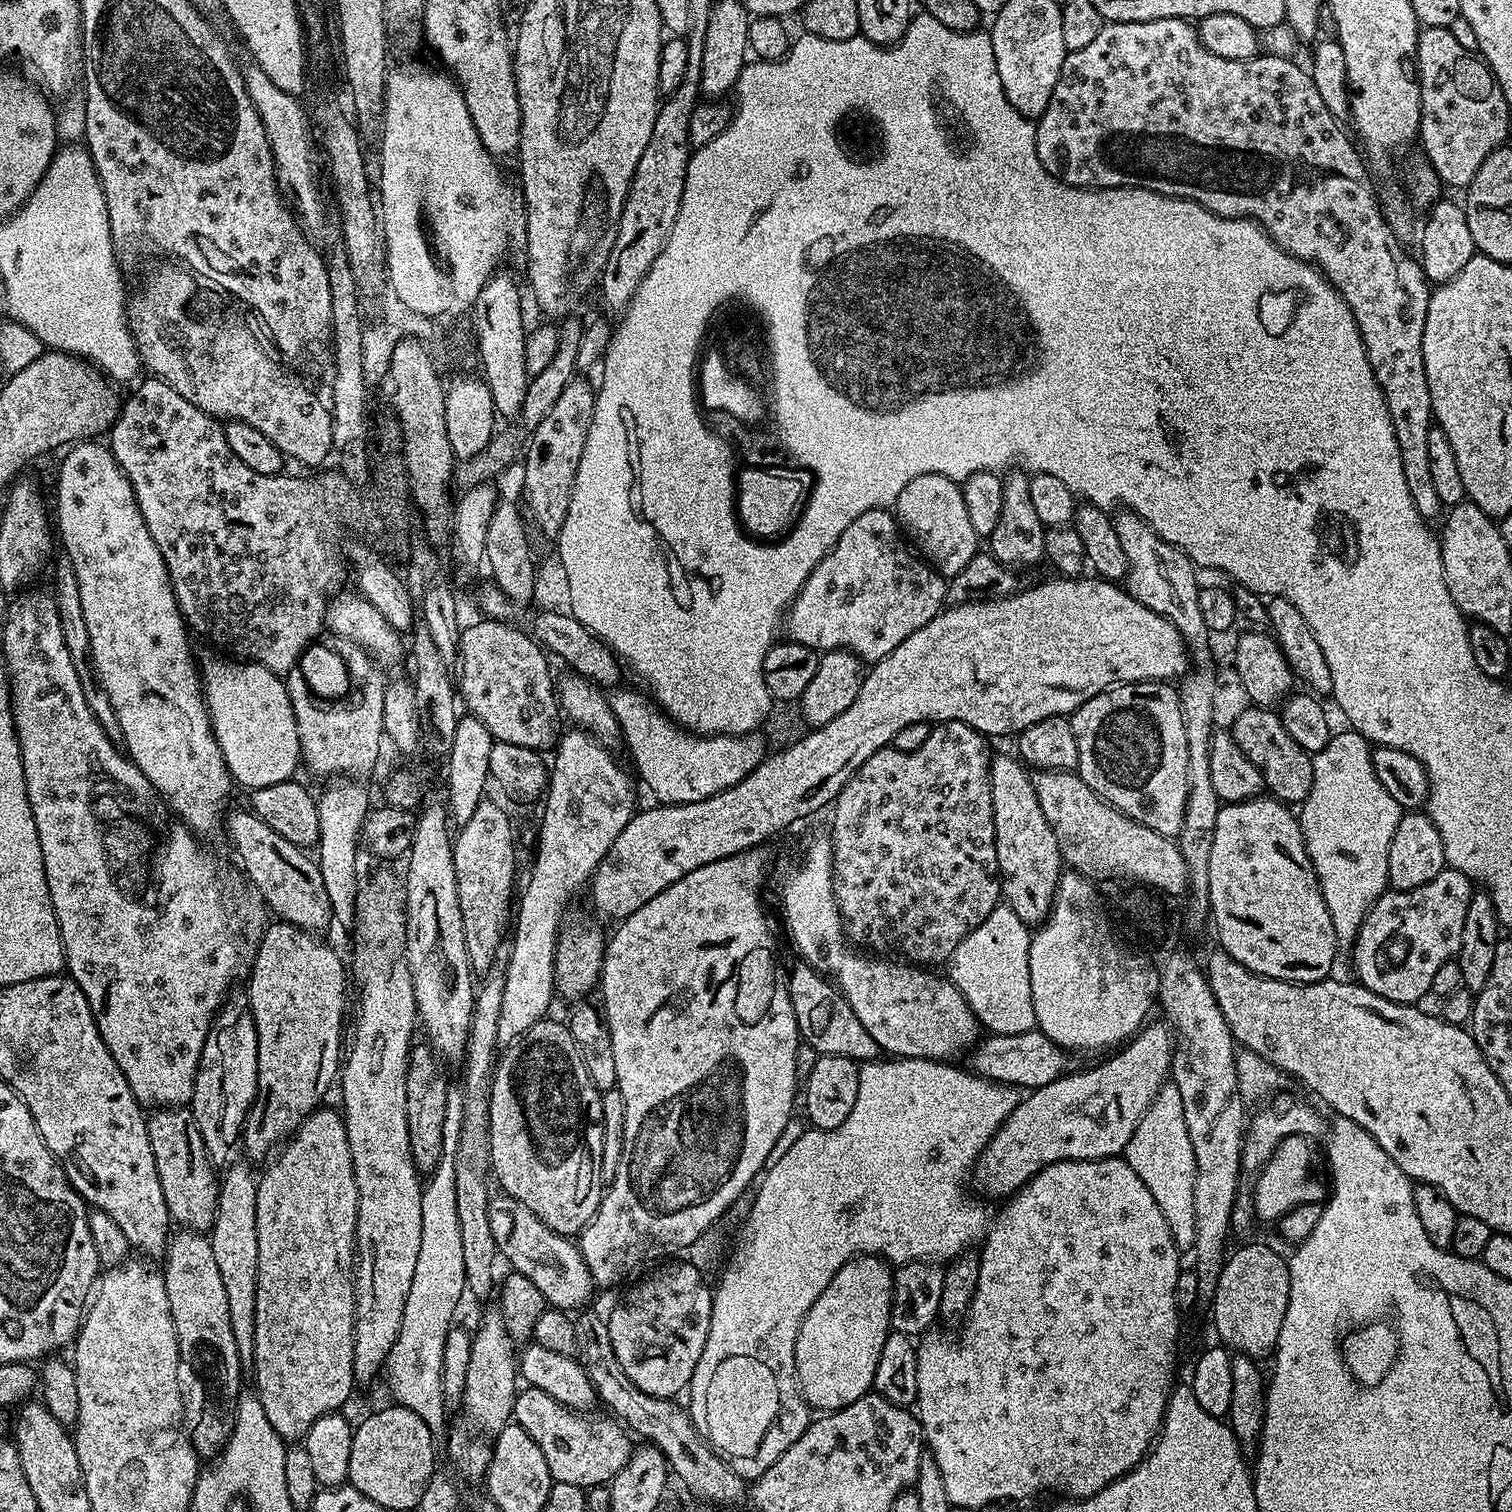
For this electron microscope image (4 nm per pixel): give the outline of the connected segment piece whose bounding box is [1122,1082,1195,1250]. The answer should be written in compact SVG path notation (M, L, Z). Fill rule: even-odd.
M1165 1083L1160 1089L1144 1117L1138 1122L1138 1130L1134 1130L1122 1156L1128 1161L1134 1174L1142 1178L1142 1183L1146 1190L1150 1190L1154 1202L1158 1202L1158 1210L1162 1210L1162 1218L1166 1218L1166 1226L1170 1226L1170 1234L1176 1247L1192 1250L1195 1246L1194 1146L1190 1144L1190 1135L1186 1130L1182 1097L1174 1083Z

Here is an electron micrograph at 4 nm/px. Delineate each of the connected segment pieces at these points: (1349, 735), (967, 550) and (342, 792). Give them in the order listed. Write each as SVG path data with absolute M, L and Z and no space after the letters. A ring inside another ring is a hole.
M1345 730L1332 734L1326 746L1312 756L1312 769L1314 782L1310 786L1310 794L1298 808L1300 829L1320 889L1326 898L1326 910L1330 910L1330 922L1334 922L1336 943L1350 946L1356 940L1370 906L1374 906L1376 899L1389 887L1390 838L1394 838L1394 830L1398 830L1402 810L1398 802L1390 798L1390 793L1383 788L1382 782L1378 782L1378 774L1374 774L1372 765L1370 742L1360 732Z
M922 474L914 478L914 482L898 494L894 515L906 536L908 532L907 539L915 545L919 555L945 578L956 576L958 570L977 554L978 537L974 526L970 526L964 493L957 481L938 474Z
M338 776L325 784L328 785L325 786L324 793L319 793L318 796L318 863L329 898L331 919L352 930L356 926L356 895L362 887L361 881L356 881L356 844L358 848L360 830L370 811L368 792L360 785L363 783L359 779L351 776Z

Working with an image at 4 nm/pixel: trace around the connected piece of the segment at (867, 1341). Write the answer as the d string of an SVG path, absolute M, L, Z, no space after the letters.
M862 1256L847 1260L838 1274L822 1290L818 1302L810 1306L798 1330L794 1358L796 1359L796 1378L801 1396L809 1409L827 1414L839 1408L858 1402L868 1392L873 1391L874 1370L878 1370L878 1358L882 1358L882 1346L892 1326L892 1274L893 1269L887 1260L880 1256Z

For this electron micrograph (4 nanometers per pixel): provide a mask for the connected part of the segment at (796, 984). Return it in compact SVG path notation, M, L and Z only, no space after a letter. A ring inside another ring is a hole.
M803 962L797 964L788 974L786 983L791 1005L794 1006L795 1021L798 1022L801 1039L807 1047L816 1051L817 1055L849 1057L859 1064L877 1059L880 1054L877 1043L862 1026L839 989L815 968Z

